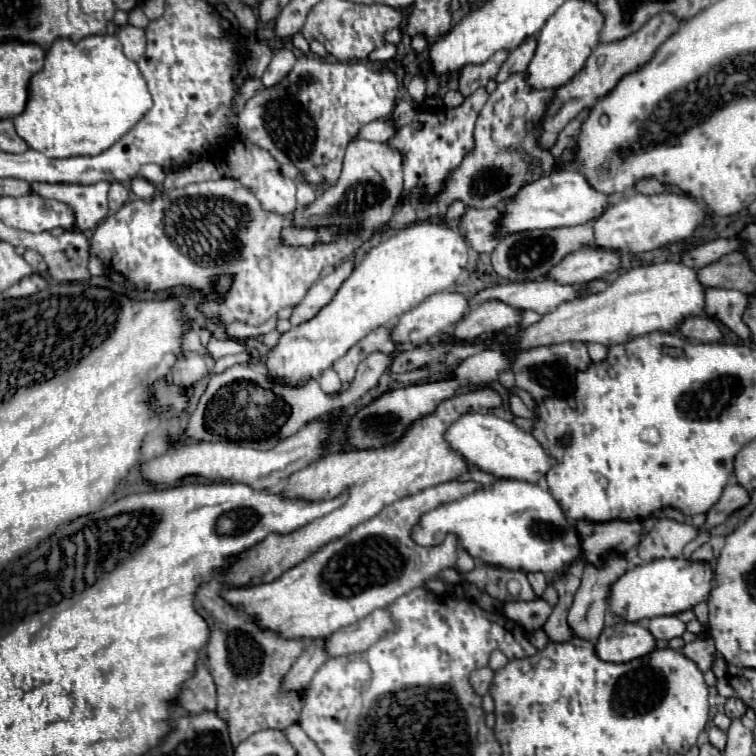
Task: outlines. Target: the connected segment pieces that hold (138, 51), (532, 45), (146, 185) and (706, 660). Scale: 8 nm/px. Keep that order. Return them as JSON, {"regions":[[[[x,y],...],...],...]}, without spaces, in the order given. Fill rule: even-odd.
{"regions":[[[[130,24],[126,26],[120,26],[118,32],[116,32],[116,38],[122,42],[124,46],[124,54],[130,58],[130,60],[138,60],[144,50],[146,50],[146,34],[145,29],[134,28]]],[[[528,38],[524,40],[516,50],[512,50],[508,54],[508,58],[504,60],[498,76],[496,76],[496,82],[504,82],[510,74],[516,74],[516,72],[524,72],[534,56],[534,50],[536,50],[536,38]]],[[[136,176],[136,178],[132,180],[132,192],[134,192],[138,198],[142,198],[142,200],[150,200],[150,198],[154,196],[156,188],[154,188],[146,178]]],[[[696,638],[694,642],[690,642],[690,644],[686,644],[686,646],[682,648],[682,654],[684,654],[686,658],[690,658],[690,660],[698,666],[700,672],[706,672],[706,670],[710,670],[716,652],[714,652],[712,638],[708,638],[708,640]]]]}

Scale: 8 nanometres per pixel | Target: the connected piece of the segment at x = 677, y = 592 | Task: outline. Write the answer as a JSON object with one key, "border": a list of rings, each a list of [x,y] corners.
{"border":[[[684,558],[674,560],[652,560],[624,572],[610,588],[610,608],[616,616],[638,622],[644,618],[668,616],[690,610],[698,602],[706,600],[712,588],[712,568],[704,562],[692,562]]]}

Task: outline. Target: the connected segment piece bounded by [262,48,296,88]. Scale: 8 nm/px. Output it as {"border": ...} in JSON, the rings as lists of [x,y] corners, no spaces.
{"border":[[[280,48],[280,50],[276,50],[270,66],[266,68],[266,72],[264,72],[264,76],[262,76],[262,84],[264,84],[266,88],[272,88],[272,86],[280,84],[280,82],[288,76],[288,72],[292,70],[294,62],[296,62],[296,56],[292,54],[290,48]]]}

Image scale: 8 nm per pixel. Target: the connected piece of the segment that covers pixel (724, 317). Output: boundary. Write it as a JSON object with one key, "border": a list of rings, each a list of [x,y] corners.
{"border":[[[706,288],[704,302],[706,302],[704,312],[708,318],[722,322],[740,338],[750,336],[748,326],[742,322],[742,312],[748,306],[746,294],[736,290],[724,290],[724,288]]]}

